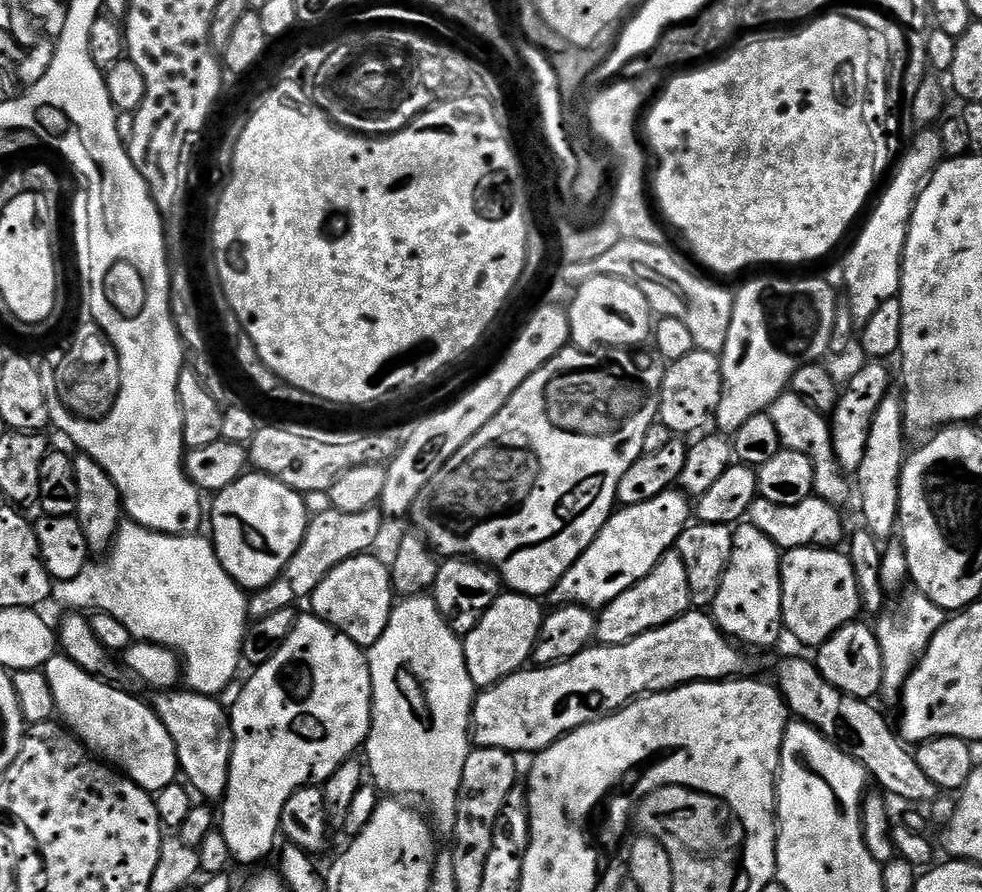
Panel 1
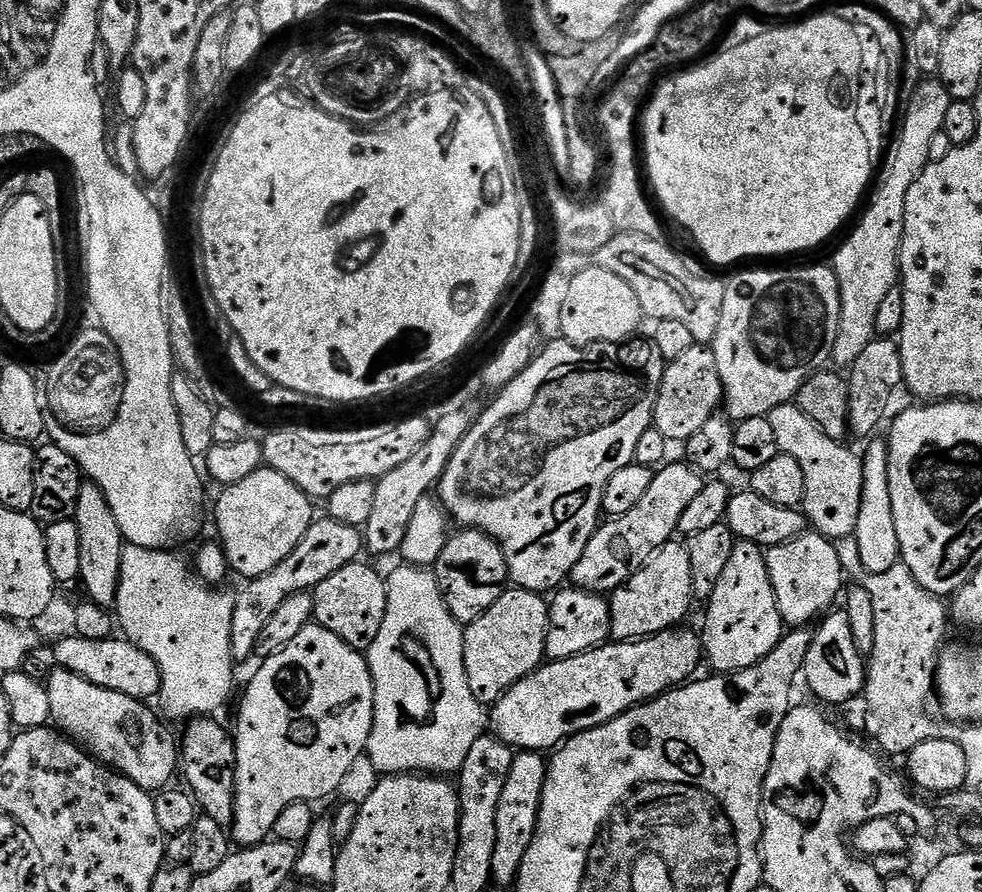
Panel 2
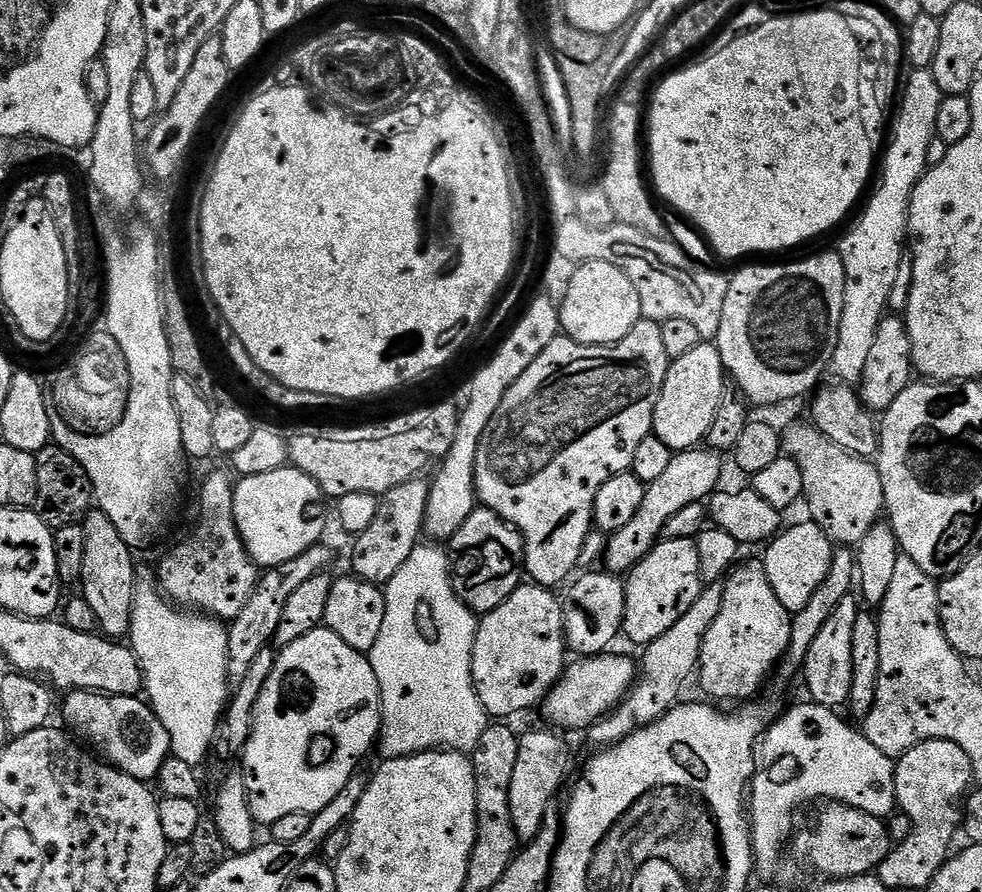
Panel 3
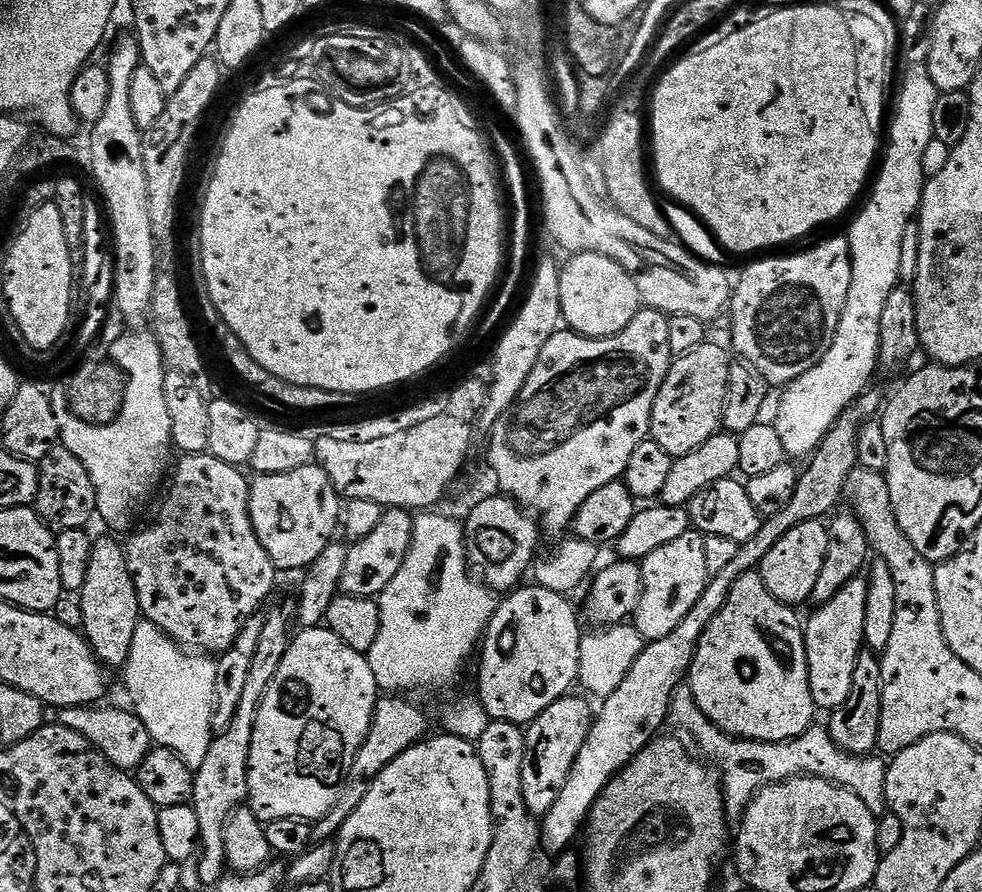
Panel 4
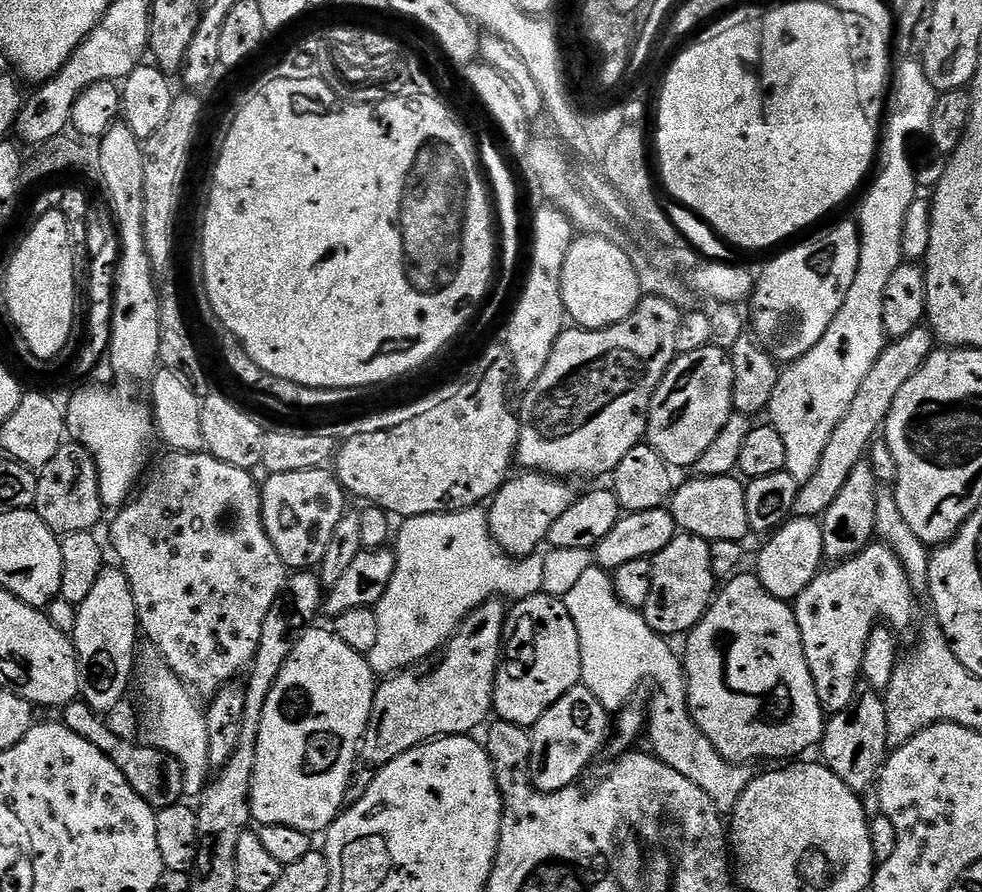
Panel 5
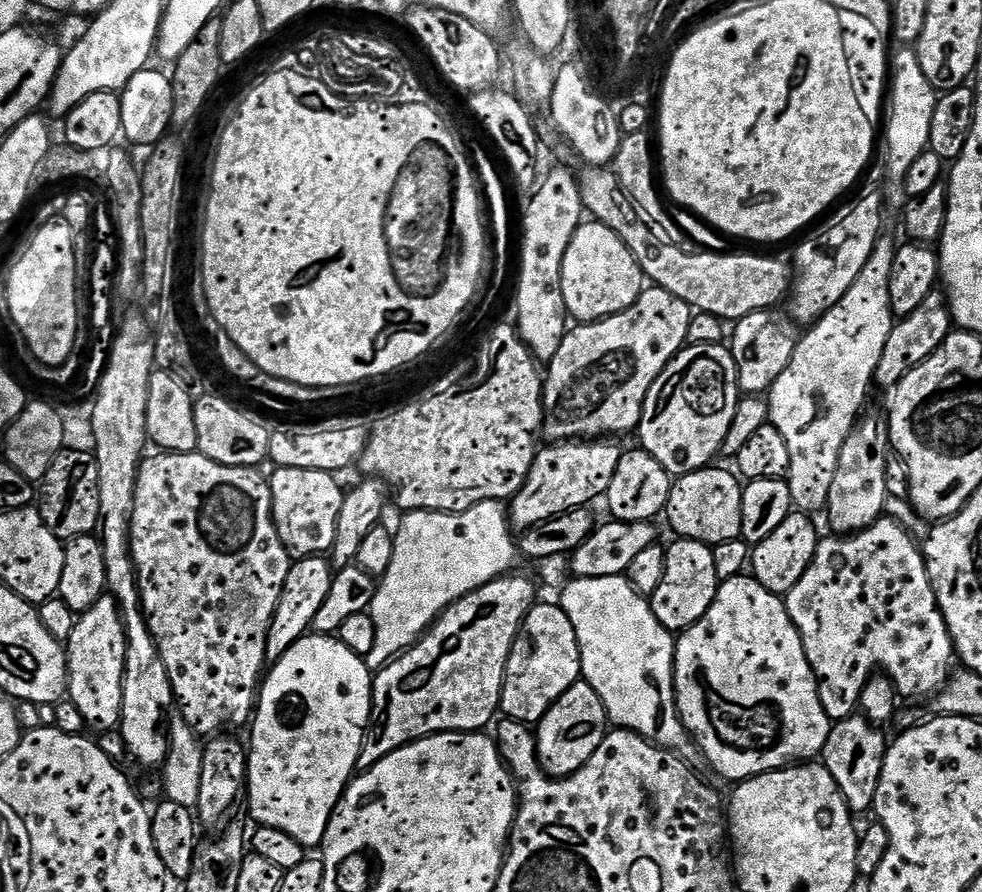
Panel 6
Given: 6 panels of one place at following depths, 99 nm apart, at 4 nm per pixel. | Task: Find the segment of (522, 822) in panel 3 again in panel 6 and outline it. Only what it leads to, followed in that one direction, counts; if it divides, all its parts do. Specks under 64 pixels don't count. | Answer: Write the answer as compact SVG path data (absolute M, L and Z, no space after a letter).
M578 682L554 702L554 706L535 725L536 756L549 776L563 778L574 774L598 750L609 731L608 711L604 709L602 698L594 694L589 684Z

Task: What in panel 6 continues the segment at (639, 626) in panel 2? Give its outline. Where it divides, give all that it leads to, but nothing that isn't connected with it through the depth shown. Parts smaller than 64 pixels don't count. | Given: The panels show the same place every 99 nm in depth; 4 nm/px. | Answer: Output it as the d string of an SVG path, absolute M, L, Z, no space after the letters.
M679 538L673 539L673 541L673 544L667 545L666 548L666 570L662 573L662 583L658 585L658 590L654 590L650 603L654 618L658 618L658 622L662 622L666 631L679 634L685 632L690 626L694 626L694 622L698 622L702 618L702 614L706 614L706 610L710 610L716 597L716 591L720 588L721 580L715 570L713 545Z

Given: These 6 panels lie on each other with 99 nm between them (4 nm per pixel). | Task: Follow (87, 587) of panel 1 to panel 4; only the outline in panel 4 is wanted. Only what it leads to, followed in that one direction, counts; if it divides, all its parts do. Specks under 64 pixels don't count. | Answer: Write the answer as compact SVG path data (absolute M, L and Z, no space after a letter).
M141 619L140 625L134 630L134 642L130 642L130 654L122 669L122 675L124 688L132 699L131 711L138 718L142 718L142 726L146 726L153 745L172 750L190 769L202 766L214 735L212 715L216 705L216 660L211 655L177 644L161 628Z

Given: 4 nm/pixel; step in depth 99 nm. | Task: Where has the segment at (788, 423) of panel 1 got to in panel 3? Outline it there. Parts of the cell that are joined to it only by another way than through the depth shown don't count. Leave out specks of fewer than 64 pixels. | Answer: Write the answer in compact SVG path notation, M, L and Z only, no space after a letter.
M811 423L792 424L782 432L782 448L787 455L798 462L802 470L804 483L803 499L808 500L808 512L811 523L816 524L827 535L829 540L840 546L856 546L866 534L885 515L884 491L882 478L878 474L872 460L863 460L860 456L842 450L834 442L830 442Z

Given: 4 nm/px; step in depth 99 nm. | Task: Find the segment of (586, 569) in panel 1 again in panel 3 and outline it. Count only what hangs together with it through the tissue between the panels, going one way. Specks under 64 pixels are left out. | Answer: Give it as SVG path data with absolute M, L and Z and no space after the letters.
M697 446L688 449L687 452L675 453L670 462L670 467L662 473L653 484L647 485L642 498L642 506L634 518L622 530L611 533L607 537L608 553L604 560L607 571L613 574L627 574L632 567L661 539L666 522L691 504L698 504L707 501L712 493L721 487L720 475L724 472L724 464L721 453L713 452L704 446Z

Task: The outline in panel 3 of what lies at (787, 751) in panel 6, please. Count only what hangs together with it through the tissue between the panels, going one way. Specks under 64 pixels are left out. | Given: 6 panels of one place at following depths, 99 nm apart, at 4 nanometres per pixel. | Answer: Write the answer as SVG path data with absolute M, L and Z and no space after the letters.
M756 558L742 563L737 563L723 581L722 611L719 612L718 618L714 618L714 626L706 630L700 651L698 680L700 676L700 688L709 696L705 697L712 702L720 702L716 700L746 702L759 697L760 687L763 686L768 671L771 668L773 671L784 659L792 633L792 616L786 610L786 606L778 602L778 594L774 594L774 586L770 586L770 578L766 578L763 559Z

